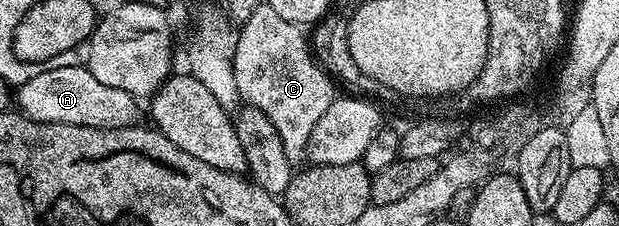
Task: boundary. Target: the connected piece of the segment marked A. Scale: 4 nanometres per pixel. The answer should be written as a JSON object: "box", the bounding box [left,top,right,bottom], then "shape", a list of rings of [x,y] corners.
{"box":[17,65,139,128],"shape":[[[58,65],[39,69],[36,76],[17,87],[17,109],[24,117],[37,122],[80,124],[88,128],[124,128],[139,121],[134,95],[120,88],[108,88],[108,84],[100,84],[100,80],[96,80],[96,76],[92,76],[85,65]]]}

